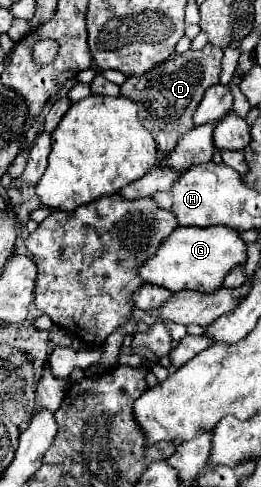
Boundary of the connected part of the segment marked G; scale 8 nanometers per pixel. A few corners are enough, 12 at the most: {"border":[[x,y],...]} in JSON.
{"border":[[177,227],[139,267],[145,283],[209,293],[245,263],[231,227]]}

